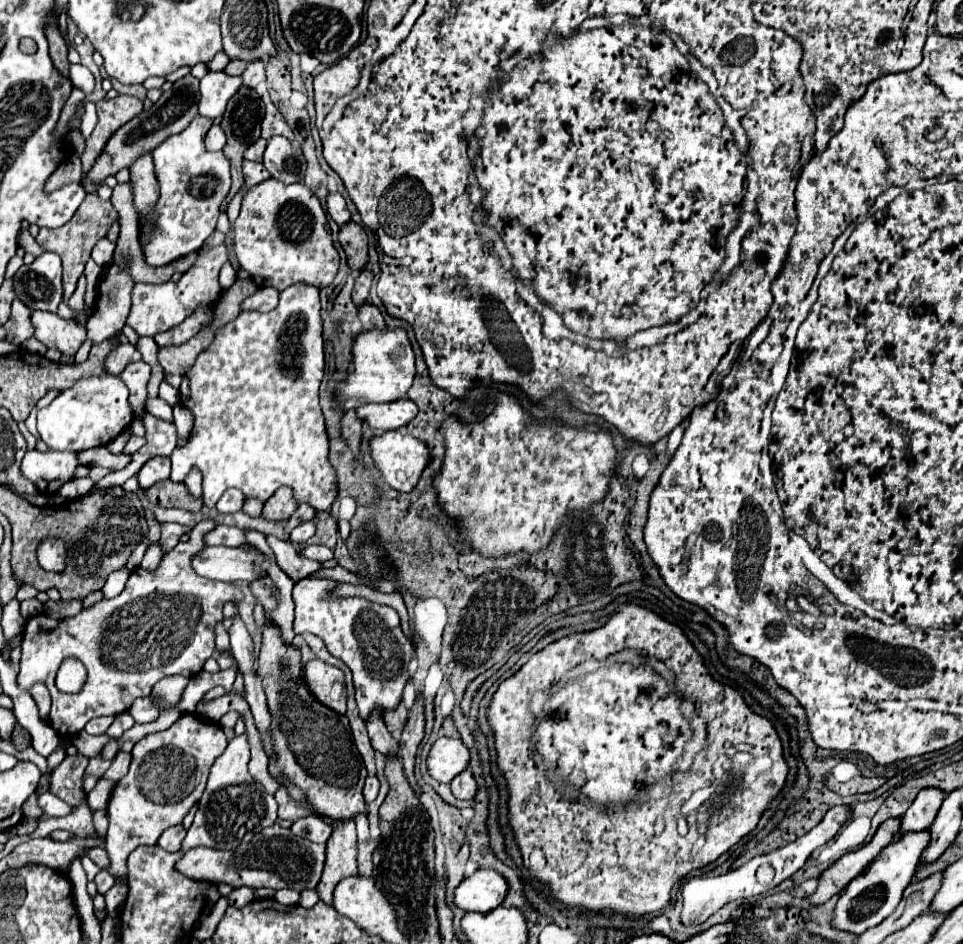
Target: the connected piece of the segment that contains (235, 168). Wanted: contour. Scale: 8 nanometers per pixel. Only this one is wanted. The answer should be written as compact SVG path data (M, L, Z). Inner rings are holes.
M241 87L239 95L235 95L235 99L227 103L227 111L221 121L221 127L227 135L227 145L223 153L231 161L231 177L233 177L229 197L221 203L221 211L225 211L229 201L245 187L241 173L243 151L259 139L261 121L263 121L263 101L253 89Z

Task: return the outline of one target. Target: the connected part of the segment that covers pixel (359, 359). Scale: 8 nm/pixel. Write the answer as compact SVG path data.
M367 331L357 335L353 341L353 371L347 375L345 383L339 385L335 393L337 403L345 405L349 399L365 399L367 403L391 403L405 399L415 377L415 355L407 333L397 331Z

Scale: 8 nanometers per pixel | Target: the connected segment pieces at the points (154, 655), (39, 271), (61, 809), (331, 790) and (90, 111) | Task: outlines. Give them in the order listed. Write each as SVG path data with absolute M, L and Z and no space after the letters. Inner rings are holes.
M211 519L199 521L191 531L191 539L187 543L181 541L173 551L169 551L163 557L155 575L143 569L133 571L125 589L113 599L101 599L99 603L95 603L89 609L83 609L75 617L57 621L47 615L37 615L27 621L27 627L23 631L23 657L21 657L21 671L19 671L17 683L23 691L27 691L37 681L47 685L47 689L51 691L49 723L59 735L63 737L77 735L85 727L85 723L91 721L93 717L119 715L127 711L137 697L147 697L153 685L163 677L169 677L173 673L191 677L203 669L205 659L209 659L215 651L215 625L223 621L223 605L239 603L243 599L243 593L235 589L233 583L199 577L191 567L191 561L205 549L205 535L215 527L217 523ZM69 655L77 657L89 671L87 683L77 695L61 693L55 687L55 673L61 661Z
M43 253L31 265L23 265L15 277L15 293L29 307L37 311L57 311L63 299L61 259L55 253Z
M43 793L43 801L39 801L39 805L43 807L43 811L47 813L47 815L51 815L51 817L65 817L65 815L69 815L71 811L73 811L73 807L71 805L67 805L67 803L63 803L59 797L55 797L53 793Z
M267 623L265 631L263 631L263 645L261 645L261 653L259 653L259 671L257 673L263 679L263 687L267 691L269 711L273 717L271 733L275 739L277 757L271 759L269 771L275 779L279 779L279 775L291 779L307 795L307 807L299 805L290 799L287 789L279 783L279 789L274 794L278 803L278 818L297 821L299 817L305 817L305 815L331 815L331 819L347 821L347 819L355 819L359 813L367 815L369 811L367 811L367 803L363 799L363 785L365 785L367 769L363 765L359 751L355 749L349 719L345 715L335 715L335 711L321 707L321 703L317 699L311 699L307 685L301 681L301 653L299 653L299 649L287 647L279 639L279 635L275 635L275 629L271 627L271 623Z
M88 102L84 105L84 115L81 120L81 133L85 140L91 135L97 123L97 113L95 103Z

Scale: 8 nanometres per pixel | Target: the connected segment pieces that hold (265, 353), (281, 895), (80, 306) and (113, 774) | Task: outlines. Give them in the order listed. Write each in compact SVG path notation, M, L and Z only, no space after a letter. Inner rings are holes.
M303 283L291 285L281 293L277 309L269 313L243 311L237 319L217 329L213 343L183 375L183 383L179 387L181 405L195 413L195 425L187 445L171 453L171 481L181 483L191 467L197 465L203 471L203 503L207 507L215 507L225 489L231 487L241 489L245 497L267 501L281 485L287 485L293 489L299 503L307 501L317 511L329 511L339 489L335 467L329 463L329 435L325 431L325 421L319 407L323 367L325 363L317 287Z
M280 889L276 891L274 899L282 905L294 905L299 902L300 893L294 889Z
M81 275L81 277L79 277L77 289L75 289L75 293L71 295L71 299L69 299L69 307L71 307L71 309L75 309L75 311L79 313L79 317L77 317L77 321L79 321L79 323L85 323L85 321L87 321L87 315L91 315L91 309L85 309L83 295L85 295L85 275Z
M119 751L117 757L113 759L113 765L107 769L107 773L103 777L111 779L111 781L119 781L123 775L127 775L129 771L129 755L125 751Z

